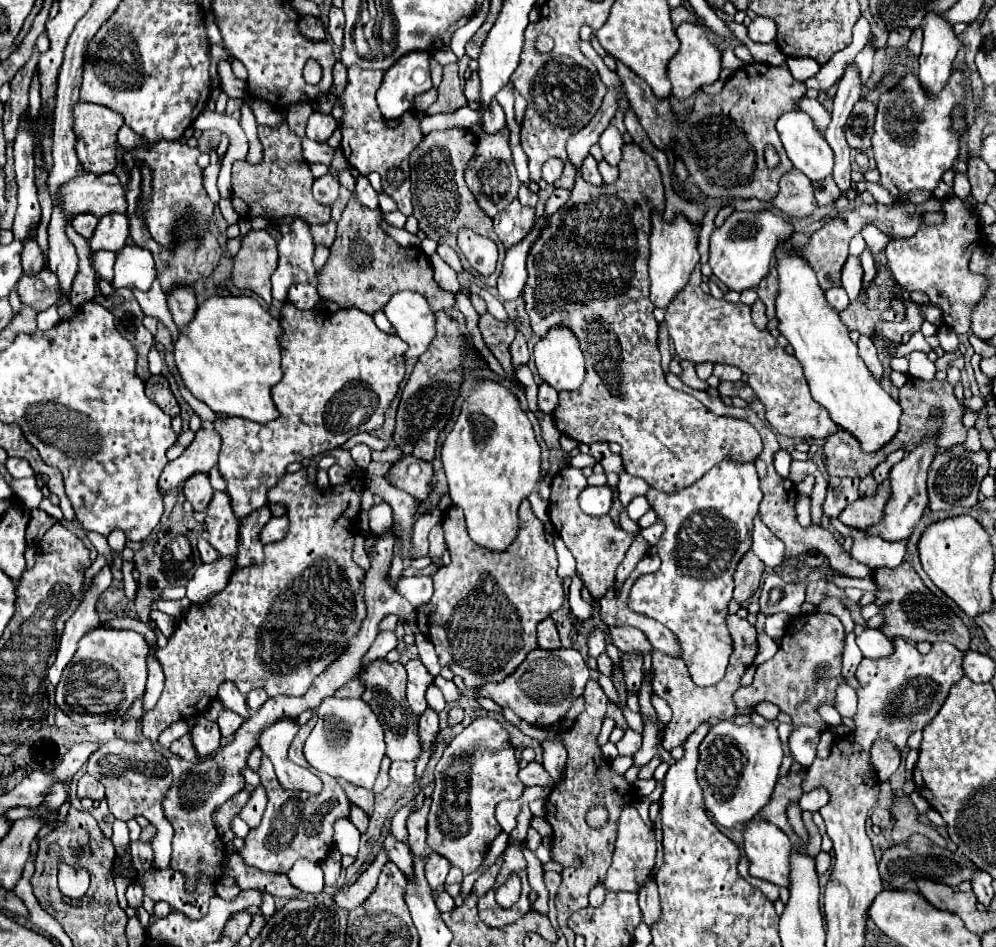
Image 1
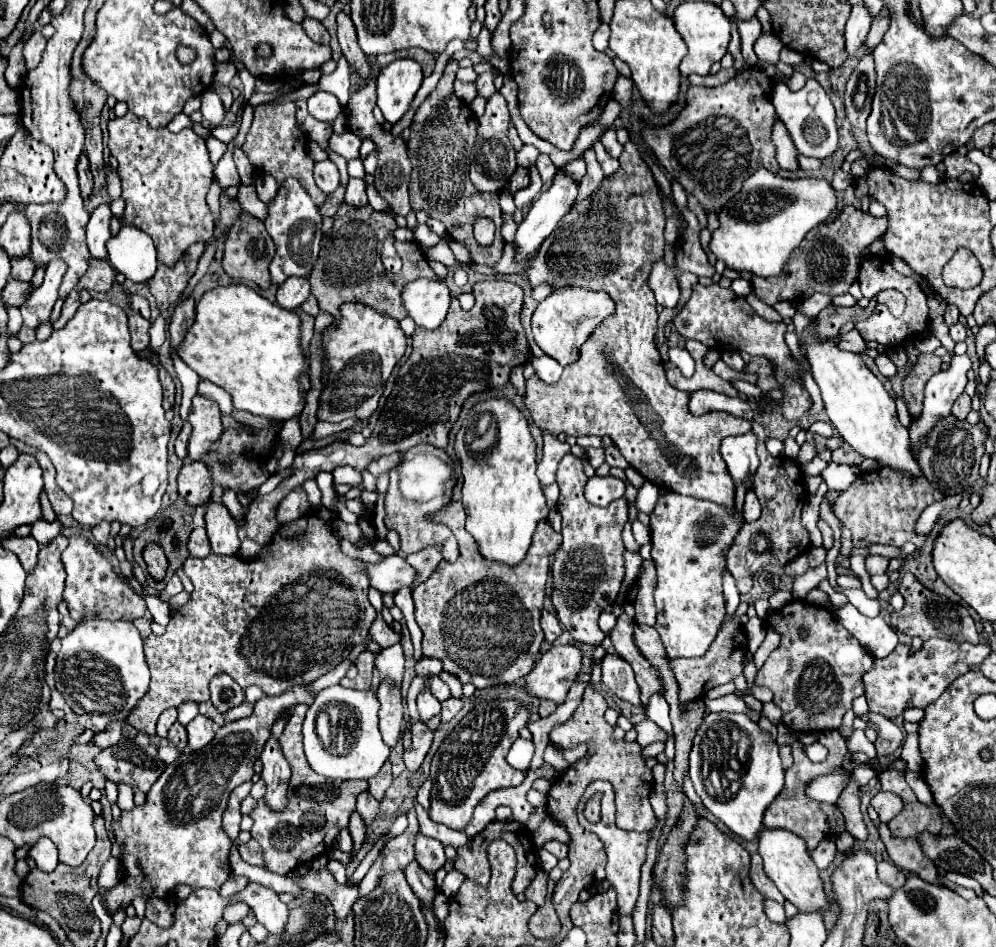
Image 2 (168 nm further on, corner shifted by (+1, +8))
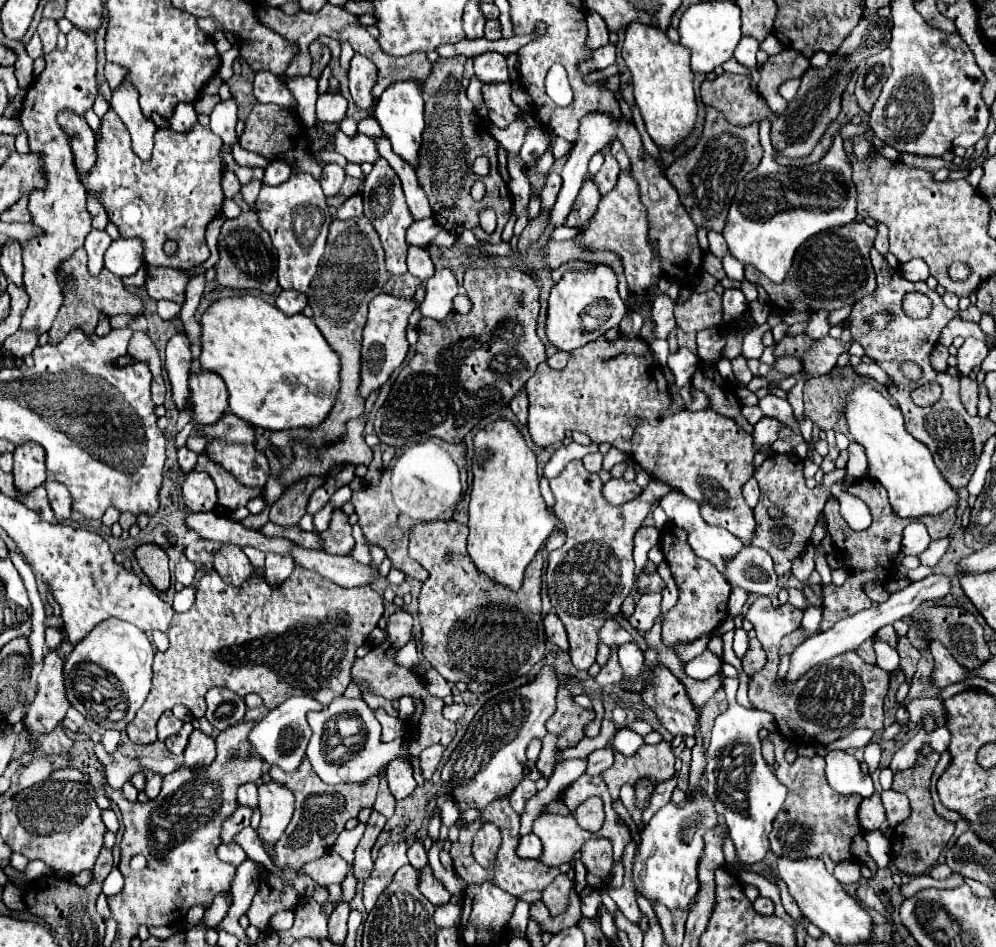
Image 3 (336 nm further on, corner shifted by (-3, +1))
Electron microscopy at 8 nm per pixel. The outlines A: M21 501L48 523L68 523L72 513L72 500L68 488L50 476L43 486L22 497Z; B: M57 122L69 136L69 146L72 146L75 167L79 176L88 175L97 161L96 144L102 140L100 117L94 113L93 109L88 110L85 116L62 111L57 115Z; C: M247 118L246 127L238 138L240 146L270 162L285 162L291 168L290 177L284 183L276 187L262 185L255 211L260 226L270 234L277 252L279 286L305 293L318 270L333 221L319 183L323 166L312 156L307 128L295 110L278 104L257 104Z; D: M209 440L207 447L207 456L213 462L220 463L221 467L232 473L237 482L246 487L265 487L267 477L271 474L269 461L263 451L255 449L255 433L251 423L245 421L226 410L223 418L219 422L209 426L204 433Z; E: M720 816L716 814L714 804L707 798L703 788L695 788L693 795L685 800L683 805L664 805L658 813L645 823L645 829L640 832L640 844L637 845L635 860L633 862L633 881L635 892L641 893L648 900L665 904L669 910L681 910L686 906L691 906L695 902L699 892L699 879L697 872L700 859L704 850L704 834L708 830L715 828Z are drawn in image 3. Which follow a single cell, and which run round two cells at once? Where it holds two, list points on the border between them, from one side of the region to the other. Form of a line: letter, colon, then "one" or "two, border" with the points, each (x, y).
A: two, border (43, 486), (46, 491), (49, 507), (58, 522)
B: two, border (83, 116), (82, 118), (92, 130), (97, 141)
C: two, border (291, 172), (306, 171), (318, 182)
D: one
E: one

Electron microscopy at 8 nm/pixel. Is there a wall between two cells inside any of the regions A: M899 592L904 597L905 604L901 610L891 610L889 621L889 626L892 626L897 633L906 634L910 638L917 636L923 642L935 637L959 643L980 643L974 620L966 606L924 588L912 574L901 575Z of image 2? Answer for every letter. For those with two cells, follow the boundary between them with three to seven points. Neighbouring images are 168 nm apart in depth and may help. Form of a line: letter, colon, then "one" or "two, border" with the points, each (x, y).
A: one

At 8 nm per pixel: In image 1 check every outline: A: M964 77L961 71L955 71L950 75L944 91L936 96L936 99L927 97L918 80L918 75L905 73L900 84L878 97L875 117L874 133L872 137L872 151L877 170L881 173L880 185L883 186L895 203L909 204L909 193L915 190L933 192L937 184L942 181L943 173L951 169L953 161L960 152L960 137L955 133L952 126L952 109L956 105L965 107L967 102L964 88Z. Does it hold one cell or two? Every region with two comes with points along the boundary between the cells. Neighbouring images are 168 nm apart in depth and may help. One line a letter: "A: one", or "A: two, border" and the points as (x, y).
A: one

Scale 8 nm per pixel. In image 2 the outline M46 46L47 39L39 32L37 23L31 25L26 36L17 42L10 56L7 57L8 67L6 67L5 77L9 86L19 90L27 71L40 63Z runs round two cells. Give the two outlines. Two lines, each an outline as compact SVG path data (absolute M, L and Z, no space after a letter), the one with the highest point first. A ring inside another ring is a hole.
M37 23L28 28L26 36L17 42L16 46L12 48L10 56L7 57L8 67L6 67L5 77L7 84L9 84L9 86L13 87L15 90L19 90L27 73L23 53L24 46L27 39L30 39L31 35L35 34L36 31L38 31Z
M36 31L31 35L30 39L27 39L24 46L24 59L26 62L26 71L32 70L36 65L40 63L42 53L47 46L47 39L42 36L41 32Z

